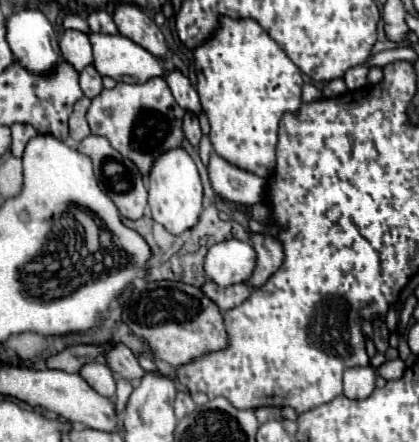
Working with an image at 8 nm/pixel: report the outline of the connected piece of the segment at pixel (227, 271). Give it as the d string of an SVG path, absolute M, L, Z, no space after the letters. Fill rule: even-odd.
M224 240L208 248L204 270L218 286L246 282L256 266L256 252L250 242Z

